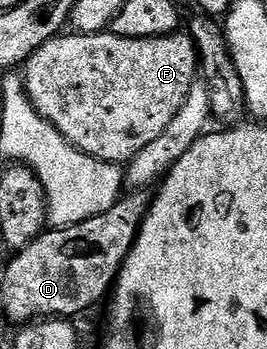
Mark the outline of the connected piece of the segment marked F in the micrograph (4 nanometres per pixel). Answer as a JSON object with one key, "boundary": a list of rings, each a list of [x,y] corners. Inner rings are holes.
{"boundary":[[[64,32],[51,38],[22,67],[24,93],[34,109],[74,148],[103,162],[126,164],[146,144],[158,140],[174,120],[198,74],[198,55],[191,33],[177,32],[164,38],[123,38],[111,32]]]}

